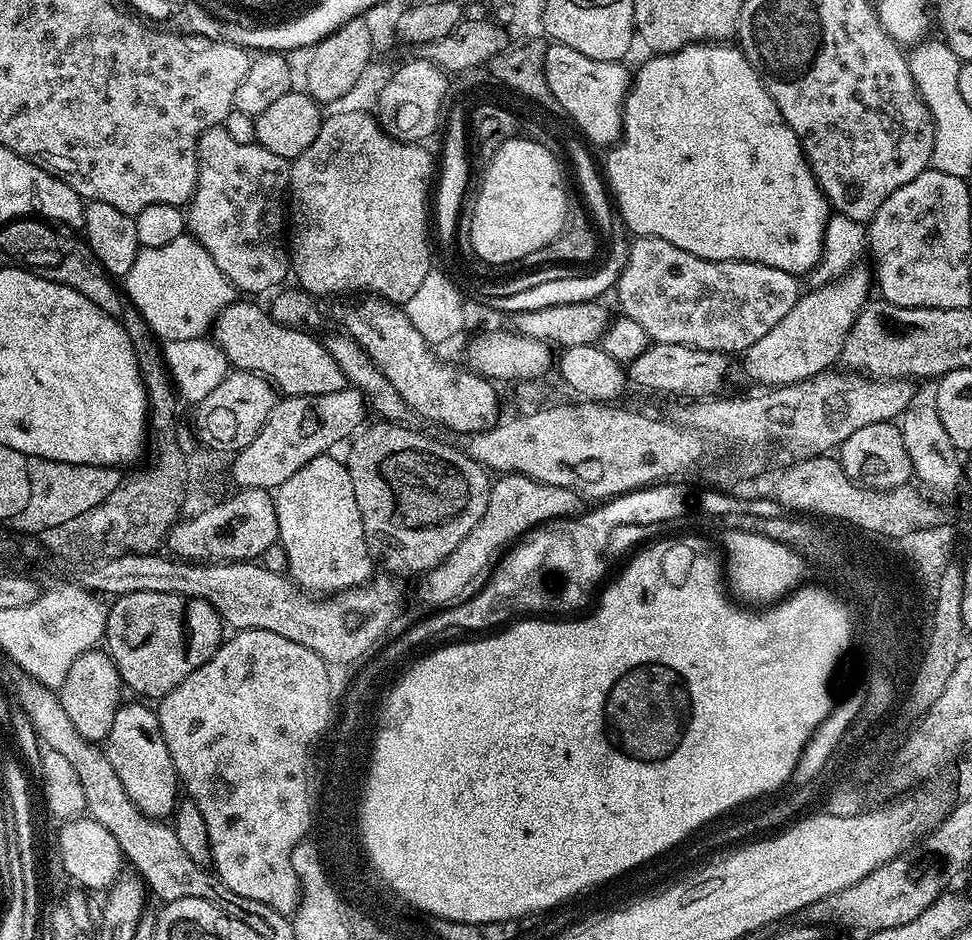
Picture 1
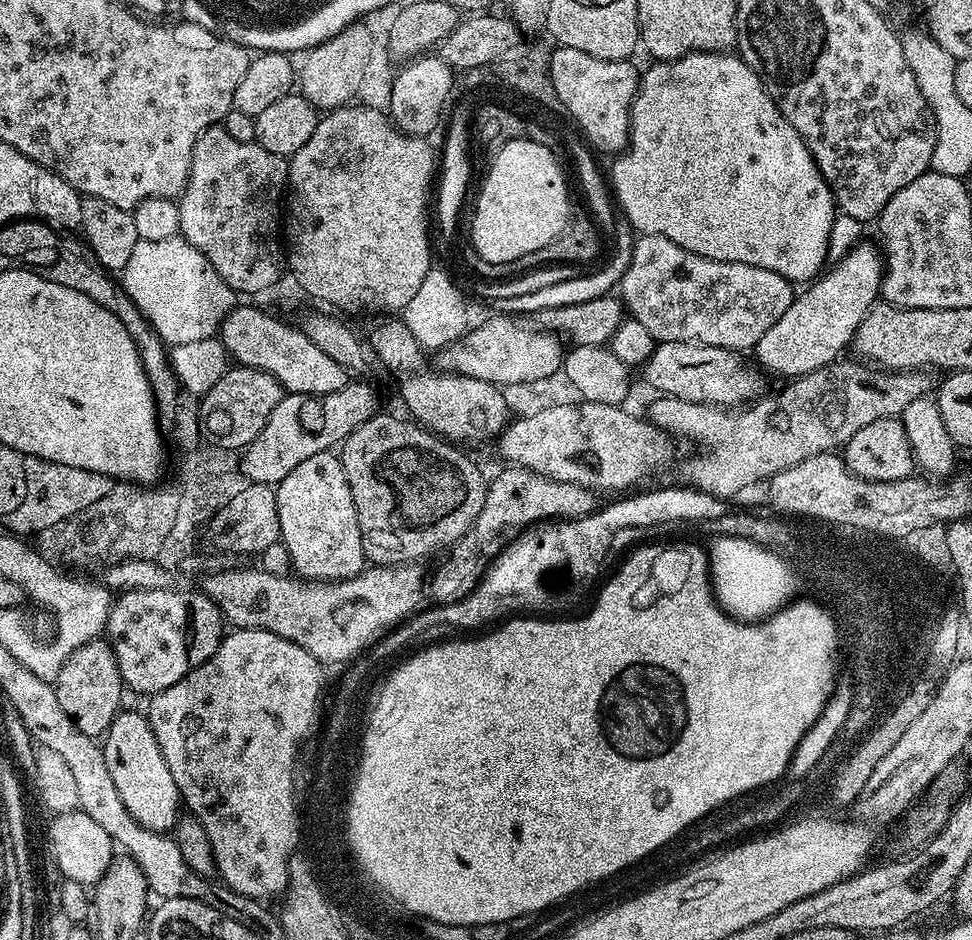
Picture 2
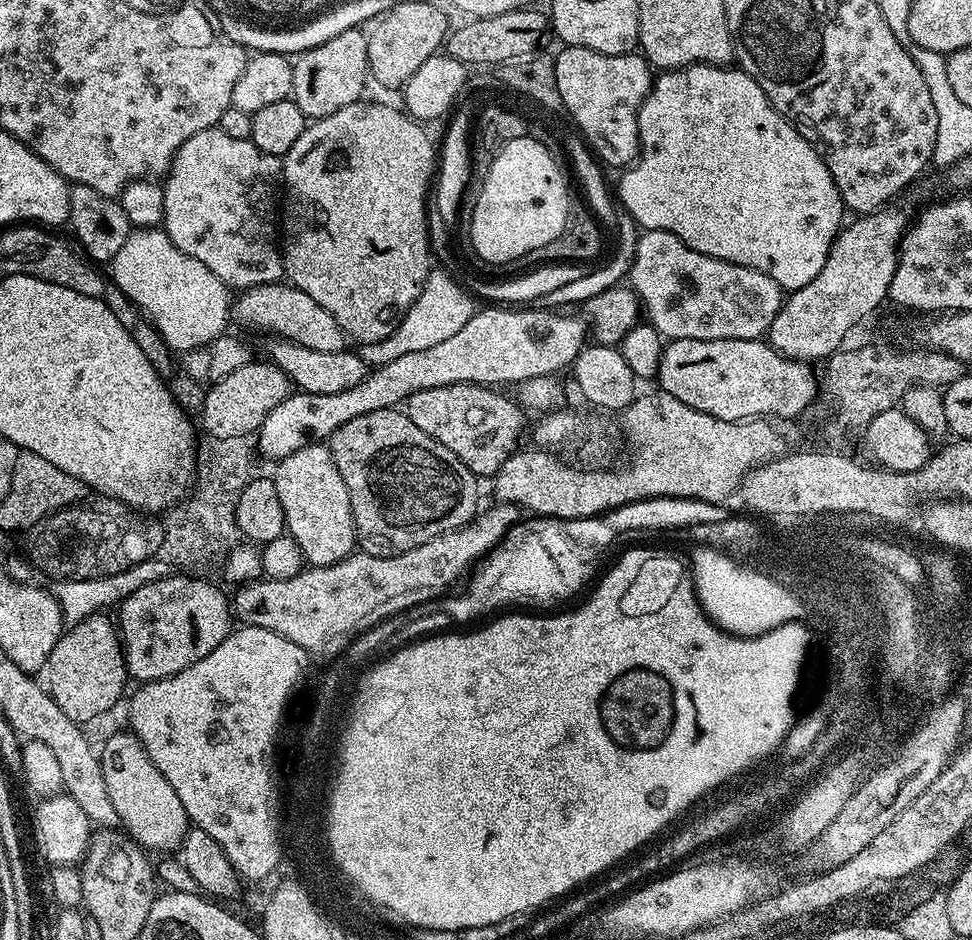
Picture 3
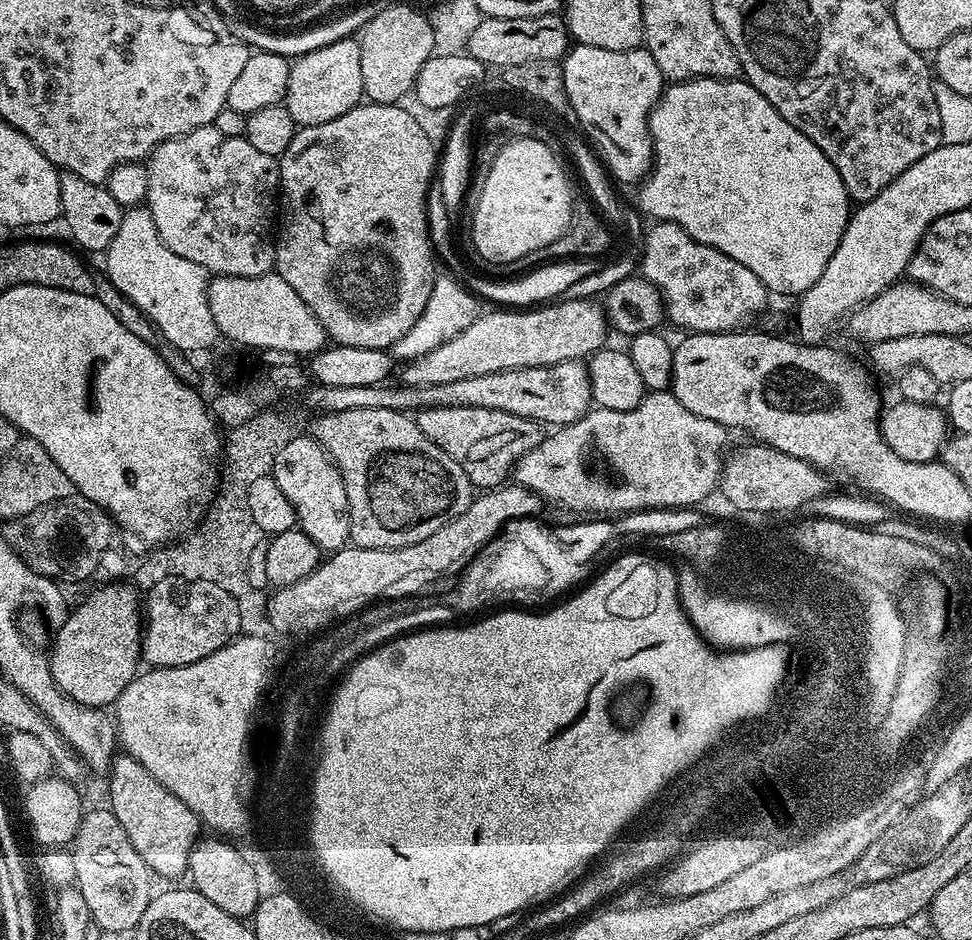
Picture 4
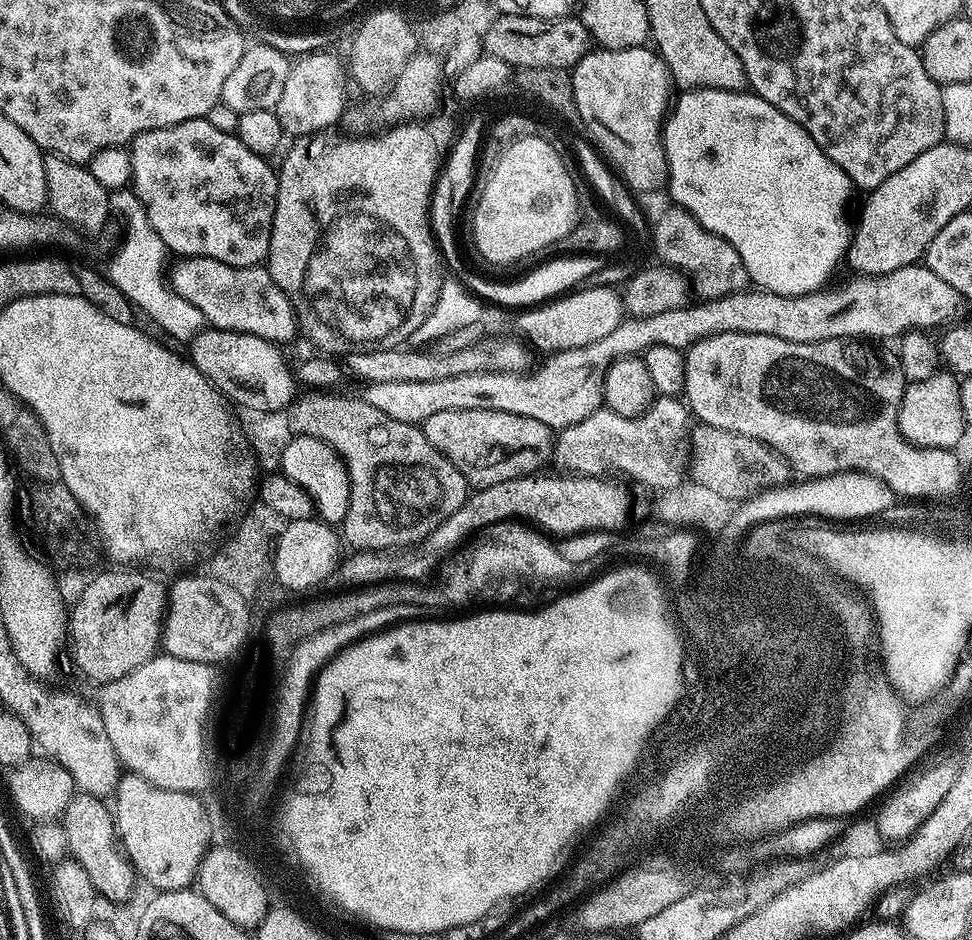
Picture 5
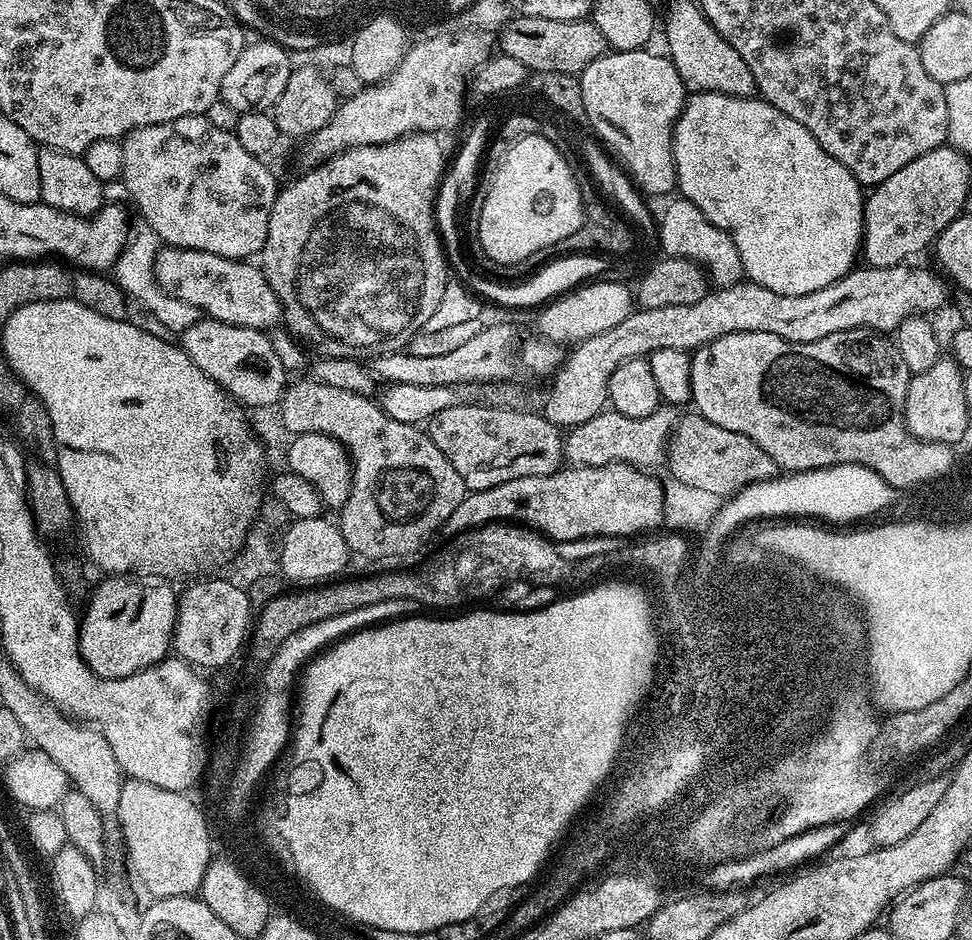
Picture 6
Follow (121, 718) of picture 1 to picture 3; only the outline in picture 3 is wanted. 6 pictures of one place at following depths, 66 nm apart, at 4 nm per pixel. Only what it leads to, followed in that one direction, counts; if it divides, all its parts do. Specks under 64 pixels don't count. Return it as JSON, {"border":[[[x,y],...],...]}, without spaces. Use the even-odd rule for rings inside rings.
{"border":[[[131,730],[116,732],[104,744],[104,749],[99,749],[100,765],[102,774],[106,778],[106,790],[110,794],[110,802],[114,802],[114,810],[118,814],[123,831],[131,836],[141,848],[151,850],[153,853],[172,854],[179,849],[190,827],[190,821],[186,810],[182,806],[182,801],[178,799],[178,794],[174,794],[174,786],[166,782],[162,770],[154,766],[152,761],[153,753],[145,750],[140,744],[140,739]]]}

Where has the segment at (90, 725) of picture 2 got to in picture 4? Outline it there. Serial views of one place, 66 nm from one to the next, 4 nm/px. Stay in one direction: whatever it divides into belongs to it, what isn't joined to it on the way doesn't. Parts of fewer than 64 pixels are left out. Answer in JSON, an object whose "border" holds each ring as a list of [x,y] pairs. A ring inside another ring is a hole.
{"border":[[[128,582],[101,583],[91,590],[93,592],[77,608],[75,605],[69,611],[66,622],[55,629],[56,641],[52,644],[52,652],[50,651],[50,663],[54,682],[70,699],[87,708],[107,709],[115,705],[122,690],[126,690],[126,686],[138,675],[142,664],[142,596]]]}

